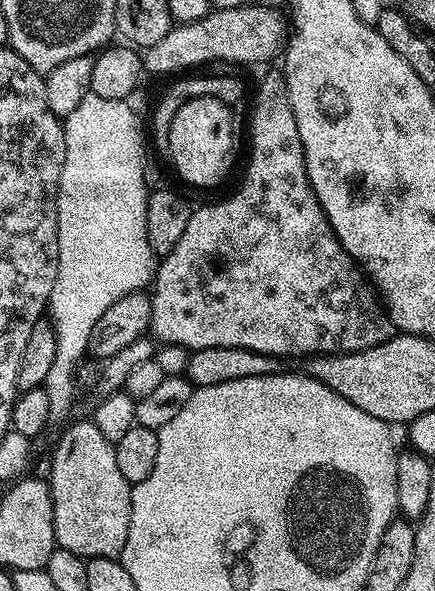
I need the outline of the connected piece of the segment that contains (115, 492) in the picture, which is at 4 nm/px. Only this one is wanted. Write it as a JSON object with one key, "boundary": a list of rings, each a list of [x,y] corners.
{"boundary":[[[94,420],[68,424],[59,442],[55,445],[55,454],[51,457],[51,498],[53,499],[53,521],[55,544],[65,551],[84,559],[92,557],[122,558],[125,539],[129,539],[129,519],[131,518],[132,485],[117,467],[117,455],[114,444],[97,431]]]}

